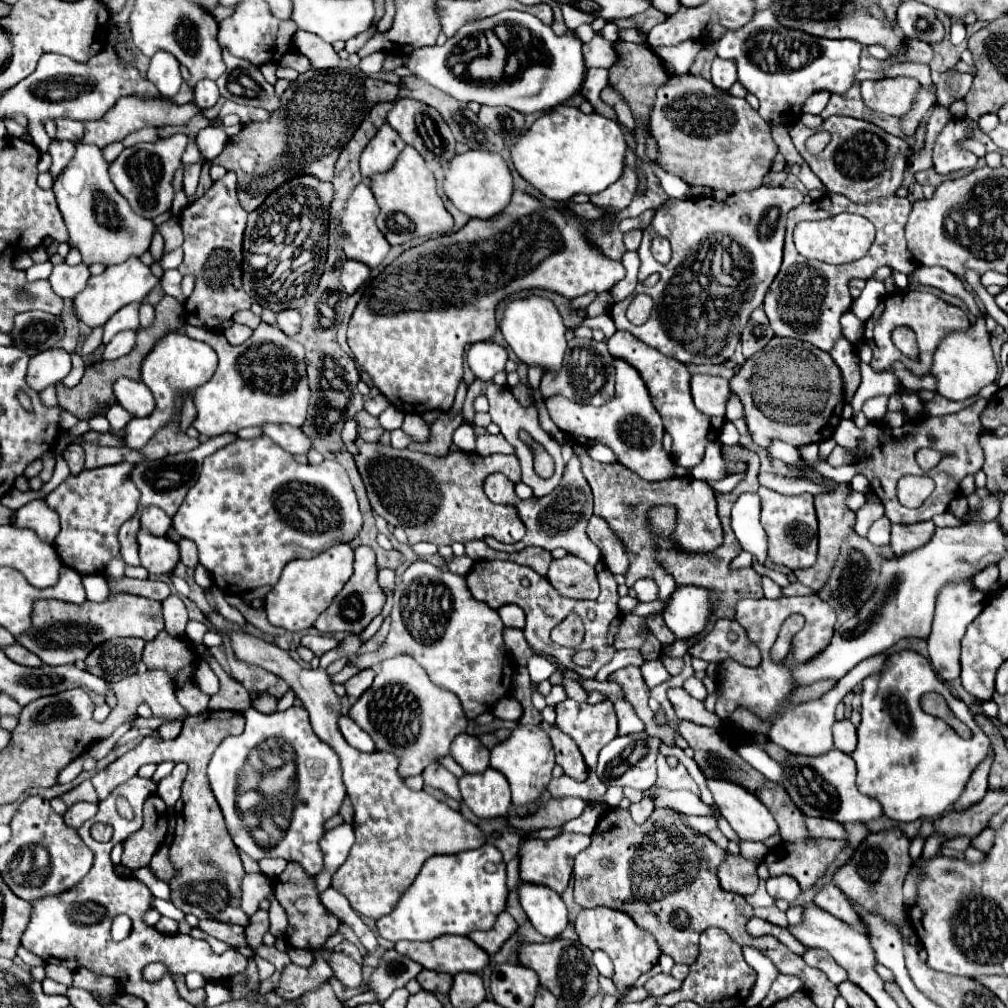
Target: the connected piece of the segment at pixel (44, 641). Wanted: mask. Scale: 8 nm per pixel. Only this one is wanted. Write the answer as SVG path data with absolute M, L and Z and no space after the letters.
M110 595L104 603L84 601L82 605L64 603L56 599L34 601L32 629L20 637L20 645L30 649L46 665L66 665L84 659L96 645L112 637L142 637L150 641L160 629L164 629L162 603L138 595Z

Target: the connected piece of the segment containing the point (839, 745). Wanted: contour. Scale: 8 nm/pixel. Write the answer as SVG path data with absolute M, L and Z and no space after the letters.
M848 719L836 721L832 731L834 731L834 747L836 749L840 749L844 753L852 753L856 749L856 743L858 743L856 727Z

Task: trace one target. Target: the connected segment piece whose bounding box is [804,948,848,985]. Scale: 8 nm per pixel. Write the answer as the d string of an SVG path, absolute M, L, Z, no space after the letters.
M807 948L804 951L804 961L808 965L812 965L812 967L822 969L836 985L848 979L848 973L834 961L834 957L828 951L822 951L822 949L818 948Z

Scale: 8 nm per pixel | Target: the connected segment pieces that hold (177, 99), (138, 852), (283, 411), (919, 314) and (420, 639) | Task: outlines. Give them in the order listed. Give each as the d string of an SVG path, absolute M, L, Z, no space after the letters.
M184 81L181 85L180 91L178 92L178 94L172 98L170 98L170 100L173 103L176 103L178 105L183 105L184 103L188 103L190 101L192 101L192 99L194 98L194 93L191 92L192 89L189 86L187 81Z
M158 795L144 801L144 823L124 841L122 865L136 869L146 867L166 837L166 807Z
M260 323L252 337L238 347L230 345L226 337L216 331L204 331L202 327L192 325L184 325L182 331L188 337L208 343L218 353L218 369L214 377L194 391L198 415L192 427L196 427L202 437L208 439L228 431L236 433L244 427L262 427L266 423L288 423L292 427L304 425L310 403L310 387L304 347L300 343L268 323Z
M898 291L898 293L884 297L878 303L872 317L864 325L864 341L870 345L870 349L874 353L870 367L876 373L890 373L892 363L902 361L902 353L894 353L894 343L890 339L890 333L896 325L908 325L914 329L914 333L918 337L918 347L920 347L920 363L904 361L904 367L912 375L924 377L924 375L928 375L928 369L932 367L932 353L936 351L936 345L940 345L940 339L944 339L948 335L948 329L968 329L970 321L968 321L968 315L960 307L944 303L942 299L938 299L936 295L930 295L930 293Z
M414 561L402 575L402 583L394 591L394 607L392 607L392 627L388 639L380 651L370 655L360 655L352 663L347 664L339 673L330 676L332 683L344 684L350 677L366 667L374 667L376 663L394 657L396 651L408 653L414 661L418 661L428 673L430 681L446 691L458 695L464 713L468 719L476 719L480 713L490 711L498 699L510 693L512 683L512 665L508 661L506 651L500 647L502 643L504 623L498 613L482 601L476 601L466 587L466 579L454 573L442 573L438 567L426 561Z

